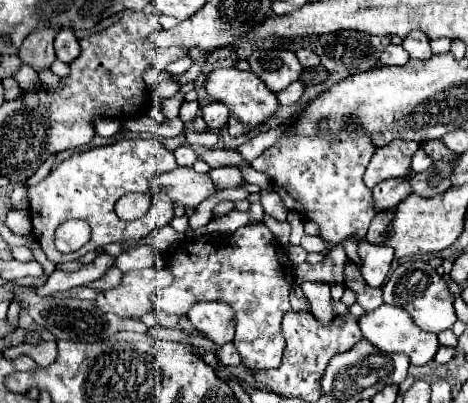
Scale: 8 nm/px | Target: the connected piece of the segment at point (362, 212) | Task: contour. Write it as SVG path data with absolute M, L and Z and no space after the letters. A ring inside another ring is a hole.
M322 120L318 126L318 134L314 136L286 136L278 140L274 146L266 148L258 158L252 160L252 168L264 172L272 180L272 190L280 196L282 204L312 220L320 228L320 236L332 242L334 246L342 246L344 240L354 238L358 242L358 268L364 280L370 286L382 286L392 260L394 250L384 246L374 246L366 242L366 230L376 214L372 190L366 188L362 176L366 166L376 152L374 144L370 144L370 136L358 130L342 130L334 136L328 128L328 122Z

